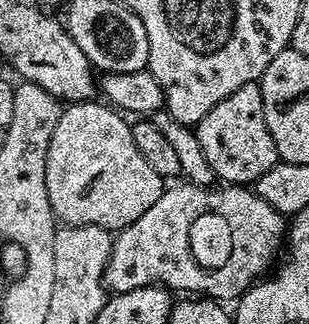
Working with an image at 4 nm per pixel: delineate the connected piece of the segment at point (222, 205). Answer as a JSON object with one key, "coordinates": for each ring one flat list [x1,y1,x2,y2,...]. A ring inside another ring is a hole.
{"coordinates":[[184,181,182,183,183,186,175,185,179,184,168,185,164,189,163,195,157,200,157,204,151,205,142,216,137,216,137,220,133,224,129,224,124,230,120,230,114,235,111,243,111,255,103,273,104,287,112,295,117,295,124,294,125,292,133,292,142,286,160,285,171,292,176,292,175,290,187,290,183,292,190,292,195,296,206,296,212,300,227,300,223,298,238,300,247,289,272,269,273,263,280,257,281,247,284,245,288,228,288,223,285,221,284,215,279,214,277,208,265,204,265,200,261,200,261,196,256,194,254,189,248,188,243,184,219,184,212,188,210,186,194,186,191,182]]}

